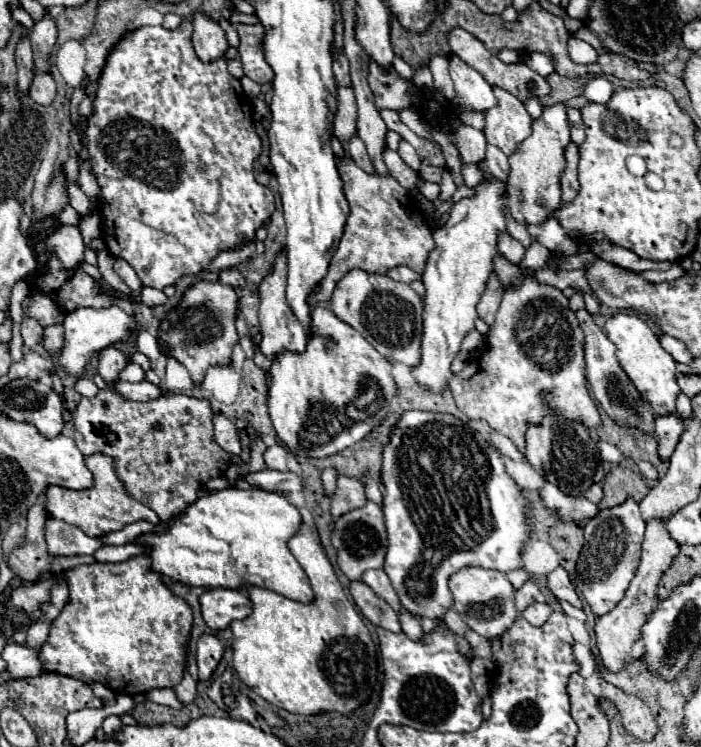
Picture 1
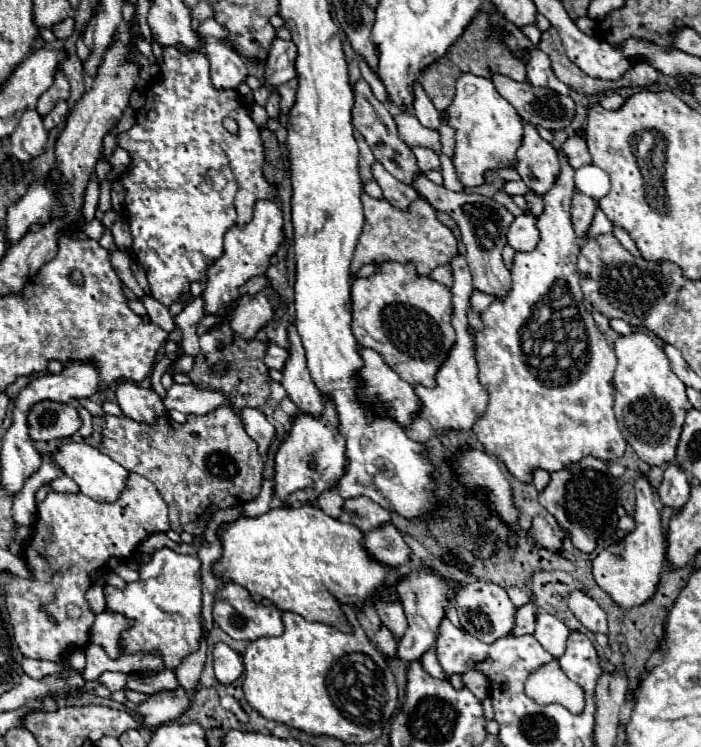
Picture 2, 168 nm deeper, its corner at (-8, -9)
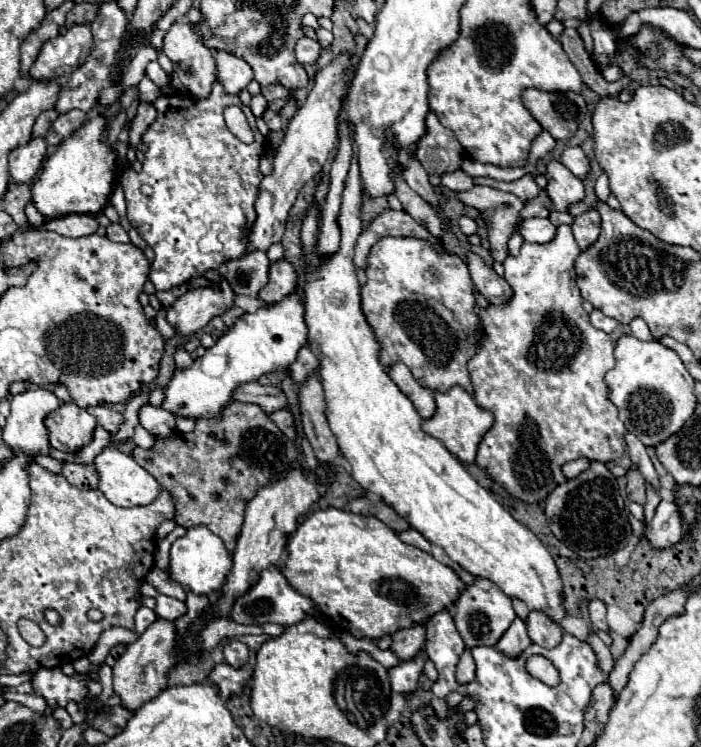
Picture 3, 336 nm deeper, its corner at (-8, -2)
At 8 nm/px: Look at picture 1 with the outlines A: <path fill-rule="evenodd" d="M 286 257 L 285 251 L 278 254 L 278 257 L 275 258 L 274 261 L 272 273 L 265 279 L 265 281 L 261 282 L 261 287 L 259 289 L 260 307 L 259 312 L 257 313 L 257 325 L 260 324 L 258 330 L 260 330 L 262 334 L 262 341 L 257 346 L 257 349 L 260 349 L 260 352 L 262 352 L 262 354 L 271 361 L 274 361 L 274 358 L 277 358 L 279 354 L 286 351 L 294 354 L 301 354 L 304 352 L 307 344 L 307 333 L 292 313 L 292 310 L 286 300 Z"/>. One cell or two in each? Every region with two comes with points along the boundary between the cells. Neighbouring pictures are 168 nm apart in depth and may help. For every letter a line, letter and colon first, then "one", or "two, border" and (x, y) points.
A: one

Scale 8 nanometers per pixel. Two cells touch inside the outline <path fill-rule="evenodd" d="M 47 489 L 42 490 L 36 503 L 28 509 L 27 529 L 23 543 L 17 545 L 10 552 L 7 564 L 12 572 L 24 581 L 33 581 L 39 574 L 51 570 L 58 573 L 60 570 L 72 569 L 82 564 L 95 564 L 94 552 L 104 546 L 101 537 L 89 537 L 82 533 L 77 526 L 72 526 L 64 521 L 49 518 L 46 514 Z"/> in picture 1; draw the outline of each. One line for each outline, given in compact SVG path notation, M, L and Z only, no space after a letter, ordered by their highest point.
M47 489L42 490L36 503L28 509L25 518L27 518L27 529L23 540L23 543L17 545L16 549L10 552L8 556L7 564L9 564L12 572L24 581L33 581L39 574L51 570L58 573L60 570L72 569L82 564L95 564L96 558L93 555L78 555L71 557L51 557L48 552L47 542L45 539L45 524L47 520L47 514L45 509Z
M47 517L45 539L51 557L94 555L104 546L101 537L89 537L77 526Z

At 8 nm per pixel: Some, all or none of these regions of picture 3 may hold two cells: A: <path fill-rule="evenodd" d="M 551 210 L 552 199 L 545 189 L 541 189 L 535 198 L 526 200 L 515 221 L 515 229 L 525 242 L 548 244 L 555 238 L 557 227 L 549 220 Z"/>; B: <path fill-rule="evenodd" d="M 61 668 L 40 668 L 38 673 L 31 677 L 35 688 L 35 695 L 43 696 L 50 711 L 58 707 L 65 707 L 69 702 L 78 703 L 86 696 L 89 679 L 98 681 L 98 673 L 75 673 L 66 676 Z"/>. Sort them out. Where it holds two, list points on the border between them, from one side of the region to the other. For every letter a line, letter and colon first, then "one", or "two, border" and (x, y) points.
A: two, border (548, 218), (530, 216), (518, 226), (518, 229)
B: one

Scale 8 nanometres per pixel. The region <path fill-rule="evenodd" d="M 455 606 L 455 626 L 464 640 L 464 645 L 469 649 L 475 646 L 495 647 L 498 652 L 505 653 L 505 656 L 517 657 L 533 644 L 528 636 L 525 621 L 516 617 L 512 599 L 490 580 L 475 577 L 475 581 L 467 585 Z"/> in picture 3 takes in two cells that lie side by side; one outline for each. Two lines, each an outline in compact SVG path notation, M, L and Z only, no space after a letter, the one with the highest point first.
M475 577L475 581L467 585L466 590L455 602L455 606L456 615L453 616L455 626L464 640L464 645L469 649L475 646L495 647L516 619L512 599L506 596L494 582L485 578Z
M516 617L510 628L500 638L499 642L495 644L495 648L498 652L505 653L508 657L517 657L527 650L528 647L533 644L528 636L525 621Z

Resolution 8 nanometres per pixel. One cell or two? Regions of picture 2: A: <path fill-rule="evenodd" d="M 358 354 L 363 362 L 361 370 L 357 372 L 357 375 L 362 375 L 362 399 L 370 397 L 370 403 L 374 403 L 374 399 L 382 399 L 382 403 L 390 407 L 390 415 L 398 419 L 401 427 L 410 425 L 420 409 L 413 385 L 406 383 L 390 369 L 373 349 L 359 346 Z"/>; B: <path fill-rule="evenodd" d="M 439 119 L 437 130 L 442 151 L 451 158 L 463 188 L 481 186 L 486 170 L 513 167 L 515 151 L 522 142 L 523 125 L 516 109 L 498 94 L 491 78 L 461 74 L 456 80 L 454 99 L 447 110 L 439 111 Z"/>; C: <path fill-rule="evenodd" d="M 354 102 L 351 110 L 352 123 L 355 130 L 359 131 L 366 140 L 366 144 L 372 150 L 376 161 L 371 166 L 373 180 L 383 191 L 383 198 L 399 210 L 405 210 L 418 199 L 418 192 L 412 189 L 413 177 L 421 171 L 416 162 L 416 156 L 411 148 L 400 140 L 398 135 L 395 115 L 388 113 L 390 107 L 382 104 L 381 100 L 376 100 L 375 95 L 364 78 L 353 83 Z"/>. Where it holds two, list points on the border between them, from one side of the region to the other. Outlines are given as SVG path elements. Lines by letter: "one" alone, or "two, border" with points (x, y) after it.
A: one
B: two, border (447, 110), (447, 122), (454, 129), (454, 147), (451, 158)
C: two, border (376, 161), (393, 176), (410, 185)

